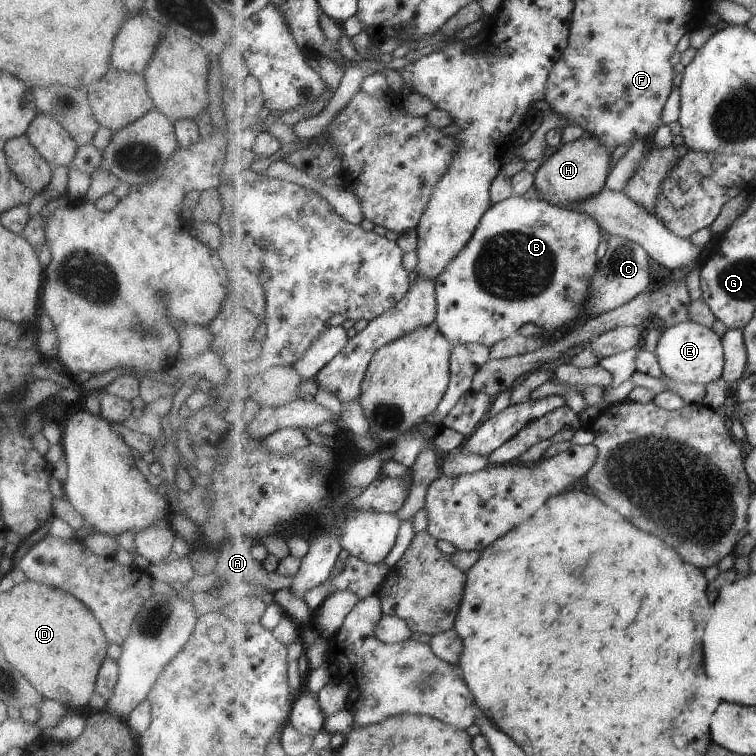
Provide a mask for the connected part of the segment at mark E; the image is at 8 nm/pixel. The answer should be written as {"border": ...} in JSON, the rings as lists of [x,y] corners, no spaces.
{"border":[[[681,321],[662,332],[655,354],[666,376],[685,383],[709,384],[724,376],[726,355],[722,337],[712,327],[696,321]]]}

